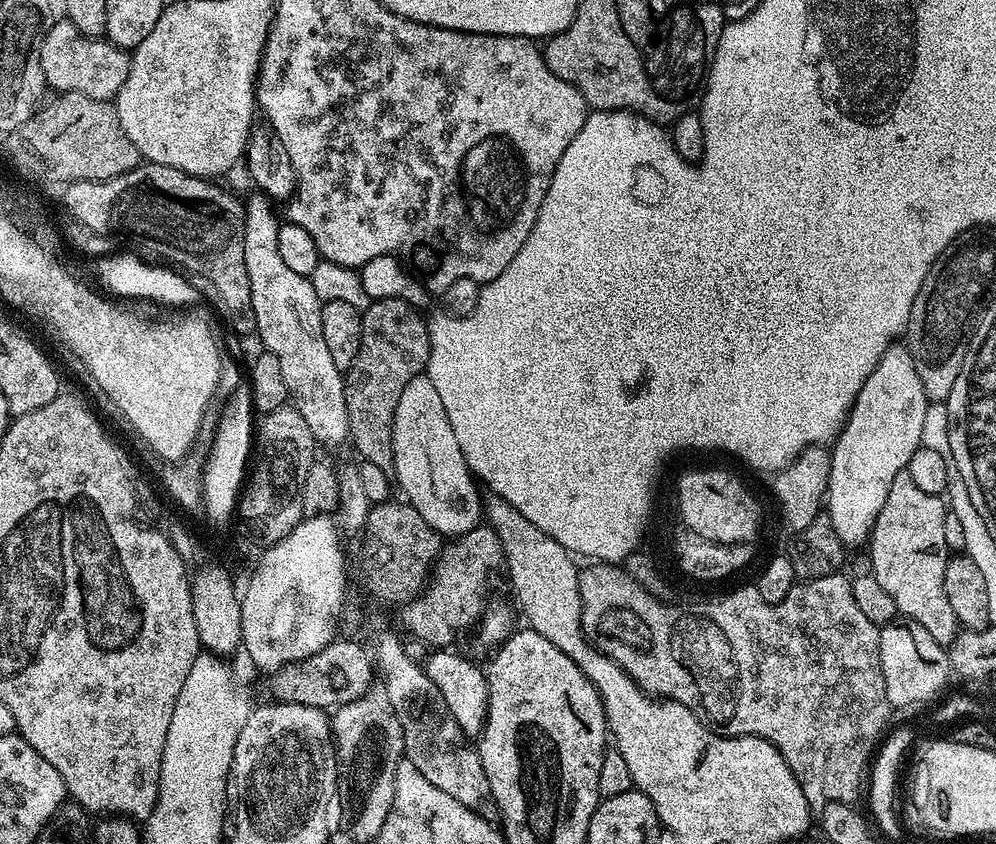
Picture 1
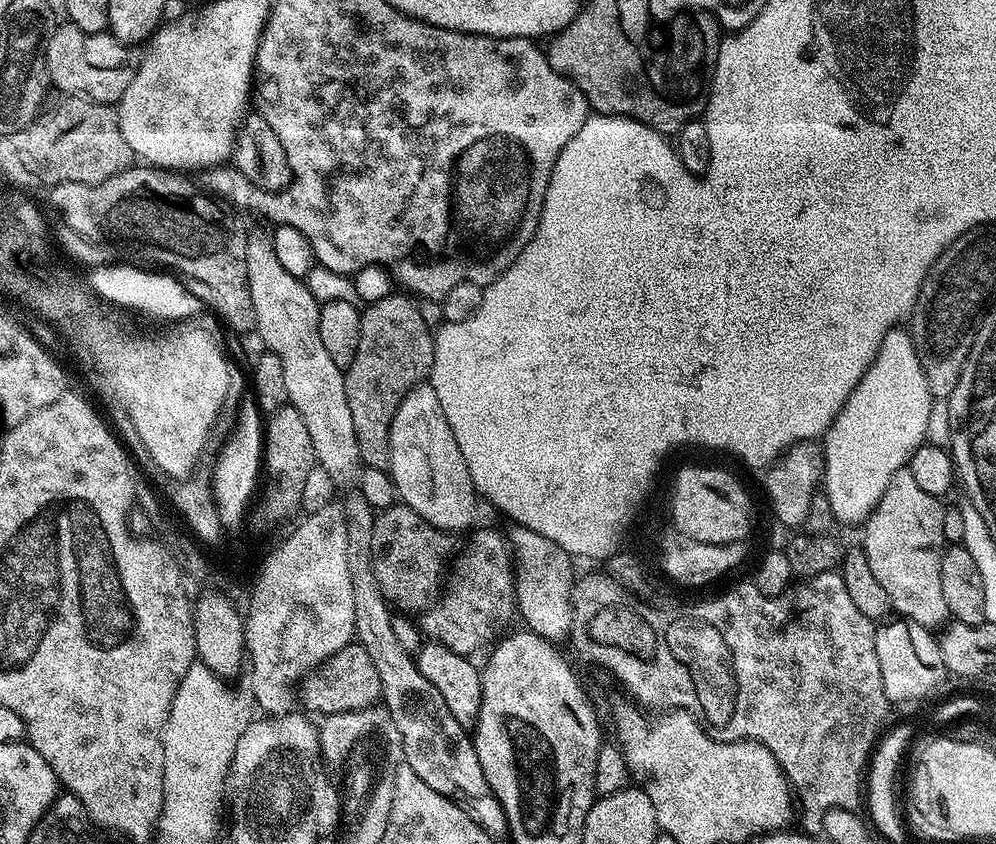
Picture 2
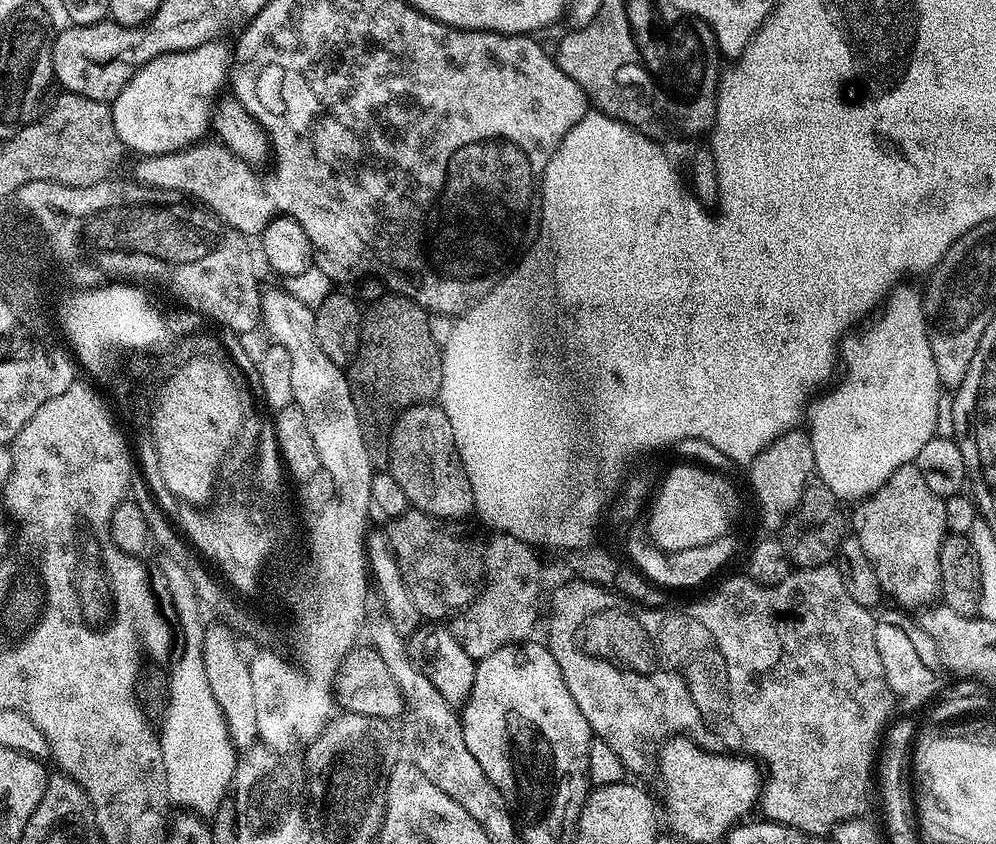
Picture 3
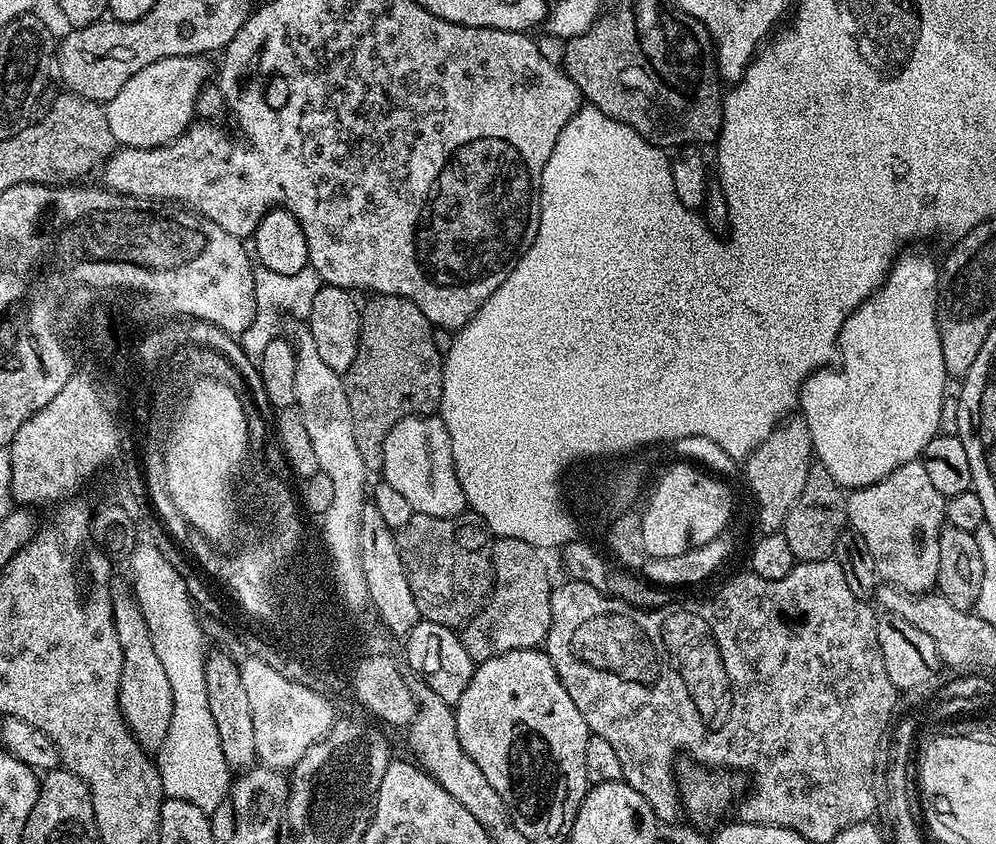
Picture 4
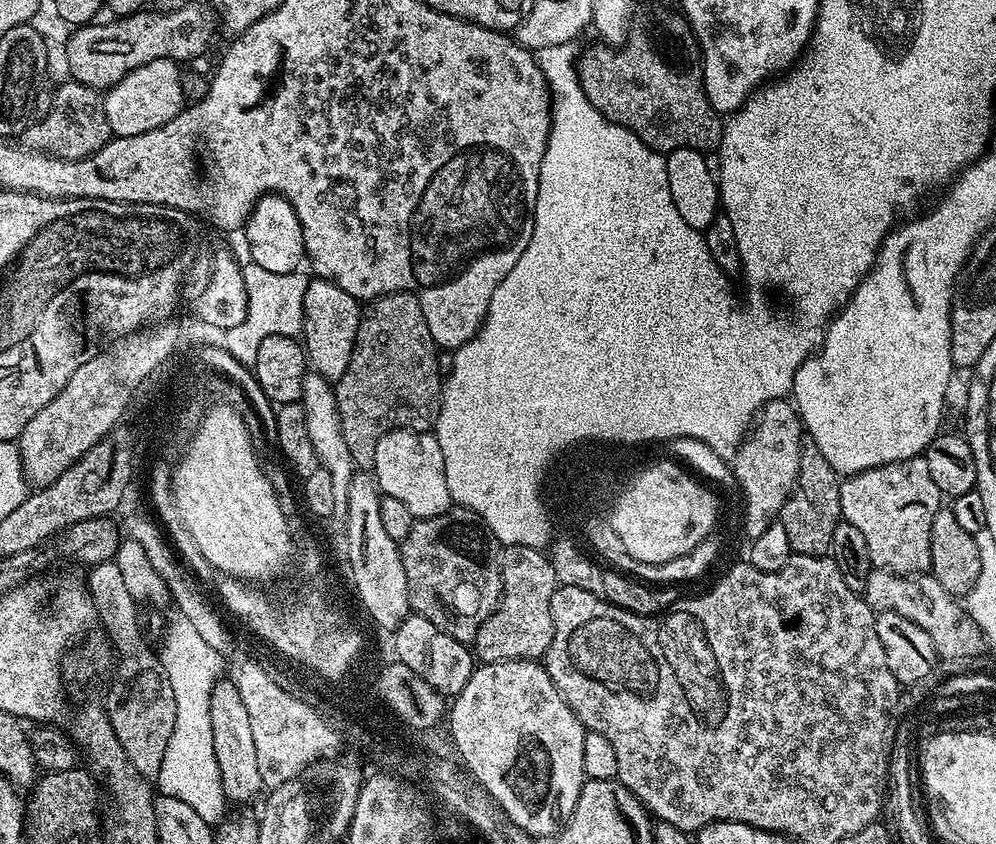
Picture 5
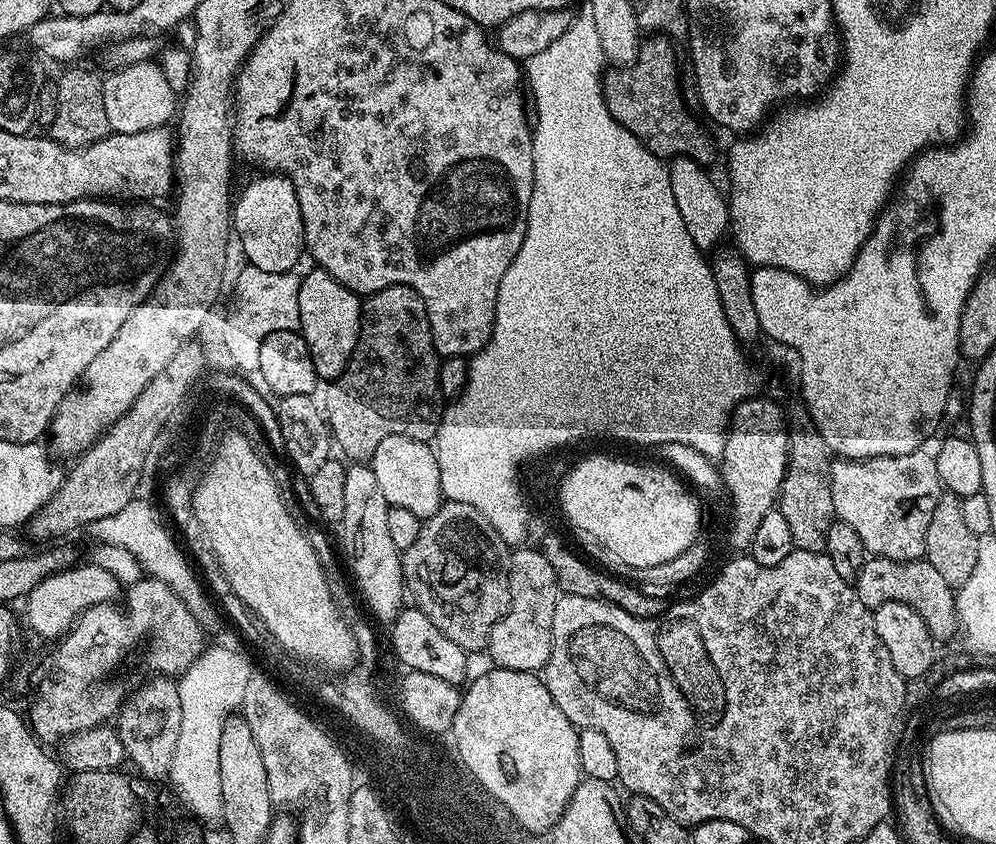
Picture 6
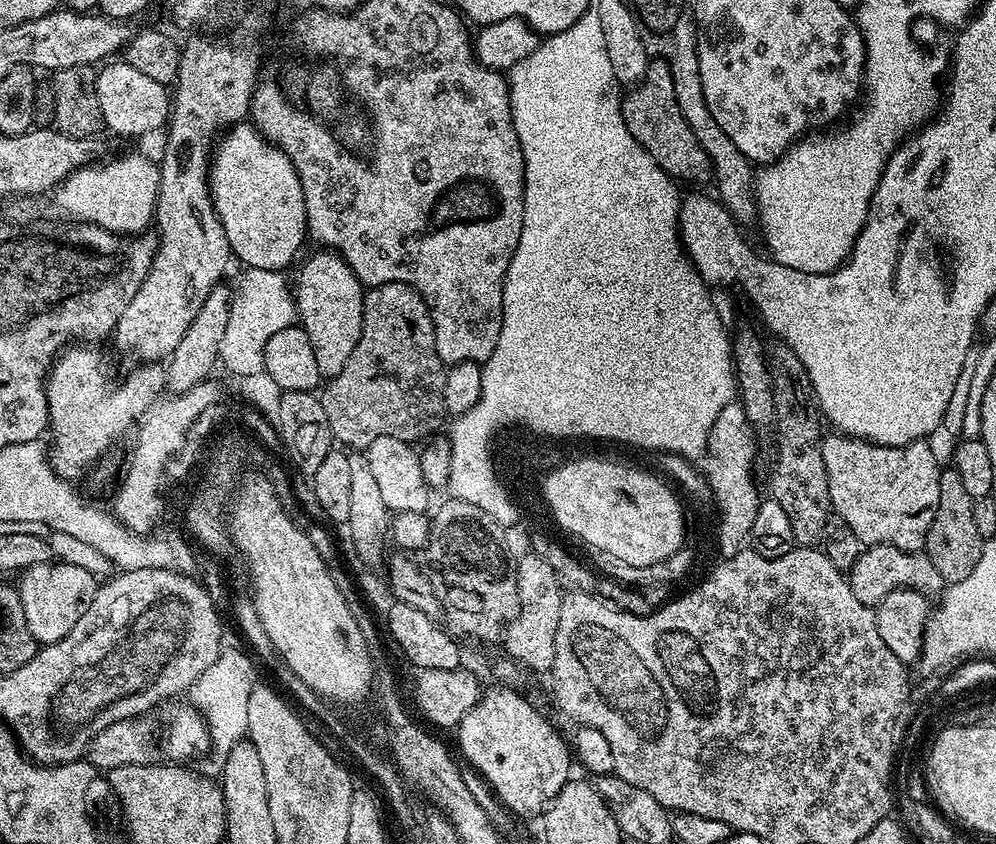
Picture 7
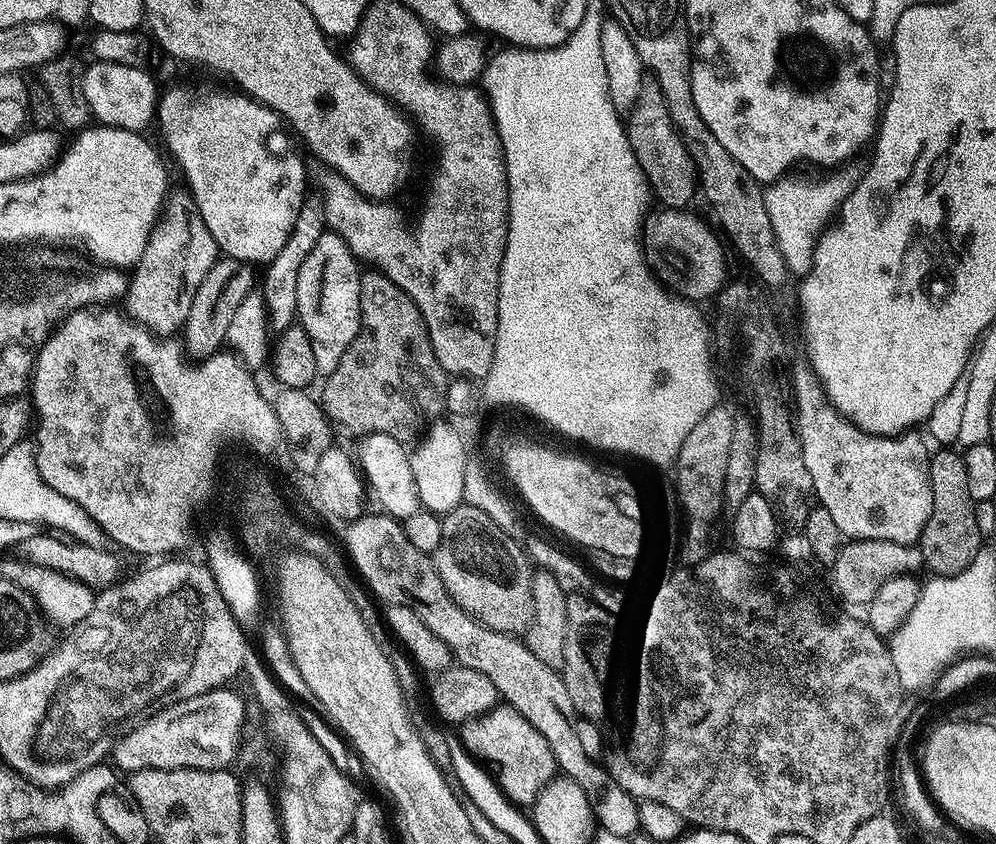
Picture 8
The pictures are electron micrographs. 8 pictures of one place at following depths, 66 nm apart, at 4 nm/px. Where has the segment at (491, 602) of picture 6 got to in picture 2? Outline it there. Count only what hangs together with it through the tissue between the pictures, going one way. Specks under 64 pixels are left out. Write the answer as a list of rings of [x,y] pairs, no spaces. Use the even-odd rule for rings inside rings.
[[[403,502],[383,509],[372,531],[372,568],[384,591],[385,600],[408,614],[423,614],[440,599],[448,563],[456,552],[453,533],[434,526]]]

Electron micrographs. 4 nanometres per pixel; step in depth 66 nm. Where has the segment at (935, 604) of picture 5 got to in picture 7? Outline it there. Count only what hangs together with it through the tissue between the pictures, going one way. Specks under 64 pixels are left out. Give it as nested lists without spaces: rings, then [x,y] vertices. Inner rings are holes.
[[[885,544],[865,547],[854,562],[851,571],[847,573],[847,577],[848,585],[854,590],[854,598],[869,606],[880,604],[882,598],[886,598],[886,594],[899,588],[909,588],[921,592],[926,597],[936,598],[946,587],[942,574],[938,574],[938,569],[934,566],[934,562],[930,562],[927,552],[923,550],[903,552]]]

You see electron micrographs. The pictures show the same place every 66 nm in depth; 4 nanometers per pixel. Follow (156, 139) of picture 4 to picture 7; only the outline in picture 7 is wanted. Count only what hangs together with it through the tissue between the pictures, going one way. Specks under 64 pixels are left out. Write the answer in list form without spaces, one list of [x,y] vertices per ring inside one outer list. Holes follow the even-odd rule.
[[[116,62],[105,63],[96,73],[98,106],[102,106],[105,129],[120,136],[144,136],[155,128],[163,129],[170,116],[169,89],[127,62],[112,63]]]

